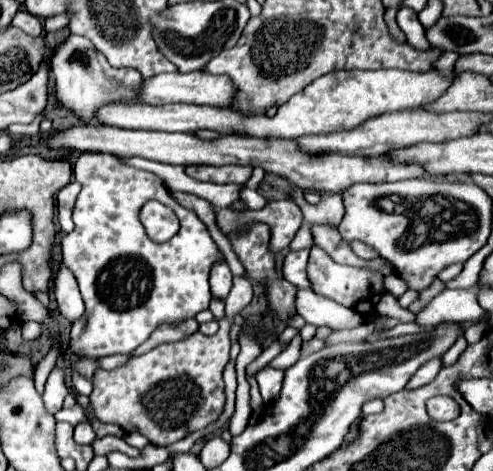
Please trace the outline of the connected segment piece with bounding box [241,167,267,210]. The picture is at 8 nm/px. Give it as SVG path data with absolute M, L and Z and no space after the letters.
M257 167L257 174L253 174L248 182L243 186L241 190L241 200L247 202L247 208L249 210L257 210L259 206L265 206L267 204L267 198L257 190L257 177L264 177L265 171L261 167Z

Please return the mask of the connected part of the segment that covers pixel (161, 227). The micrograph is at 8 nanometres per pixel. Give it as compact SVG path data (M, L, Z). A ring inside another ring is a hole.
M147 202L141 210L141 222L147 230L147 236L155 242L165 242L173 238L179 230L179 220L175 212L161 202Z

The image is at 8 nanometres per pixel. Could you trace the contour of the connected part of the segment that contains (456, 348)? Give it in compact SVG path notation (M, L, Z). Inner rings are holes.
M460 336L454 345L442 356L442 367L454 364L467 346L468 342L465 337Z

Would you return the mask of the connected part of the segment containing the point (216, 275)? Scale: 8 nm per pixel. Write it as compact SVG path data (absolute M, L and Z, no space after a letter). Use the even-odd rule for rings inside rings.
M219 260L213 268L211 268L211 276L209 276L209 282L211 282L211 290L213 290L213 296L215 298L225 298L225 294L229 294L231 290L231 270L227 266L225 260Z

